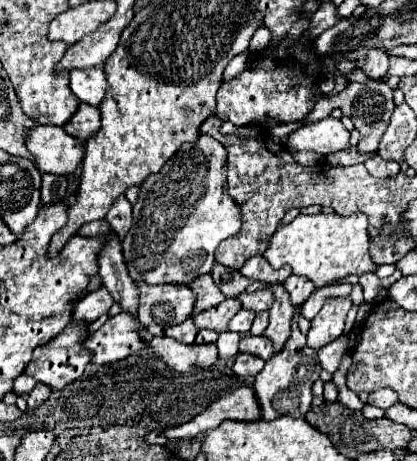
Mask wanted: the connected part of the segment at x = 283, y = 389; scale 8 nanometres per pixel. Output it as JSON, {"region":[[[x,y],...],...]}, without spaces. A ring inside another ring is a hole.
{"region":[[[295,308],[295,320],[293,320],[293,332],[291,338],[287,340],[285,348],[271,358],[271,362],[265,362],[265,368],[255,376],[253,392],[261,408],[261,418],[263,420],[275,420],[279,416],[291,416],[291,418],[305,418],[305,414],[311,410],[311,400],[313,392],[311,386],[315,380],[319,380],[321,374],[321,364],[317,358],[317,352],[311,350],[305,344],[305,336],[297,328],[297,316],[301,308]],[[273,398],[275,398],[275,408],[273,408]]]}

